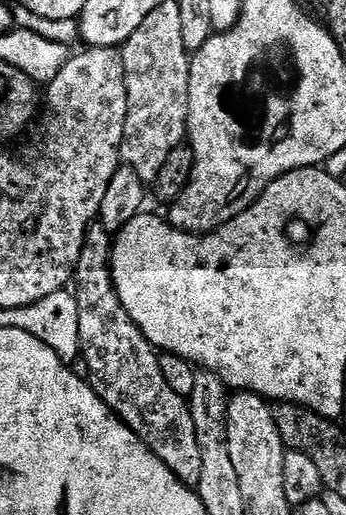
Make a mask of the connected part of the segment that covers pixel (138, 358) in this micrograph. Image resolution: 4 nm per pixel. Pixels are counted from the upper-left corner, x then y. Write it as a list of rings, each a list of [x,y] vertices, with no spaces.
[[[97,220],[88,227],[82,252],[78,256],[78,264],[74,275],[74,293],[78,304],[78,328],[80,332],[80,353],[82,362],[88,365],[86,381],[104,402],[109,410],[113,410],[130,429],[182,480],[190,487],[199,487],[202,480],[202,448],[198,448],[198,432],[194,428],[193,407],[170,384],[166,384],[166,376],[162,376],[160,354],[155,346],[149,344],[146,336],[130,320],[130,312],[122,304],[112,279],[112,248],[114,238]]]

